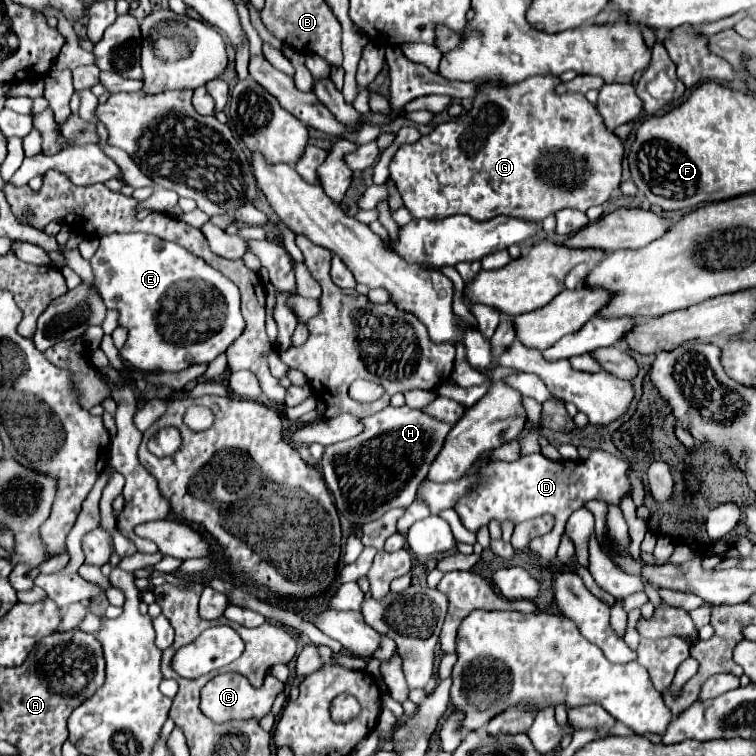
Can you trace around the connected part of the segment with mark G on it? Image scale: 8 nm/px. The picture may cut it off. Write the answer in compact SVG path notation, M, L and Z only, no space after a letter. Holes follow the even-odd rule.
M534 75L512 85L500 81L480 83L480 91L466 115L438 125L432 133L412 145L402 145L390 161L390 177L412 217L444 219L454 213L464 213L476 221L506 215L542 223L548 215L564 207L586 211L594 205L606 203L612 191L620 187L624 145L614 131L604 125L594 103L582 93L568 91L558 95L558 83L560 79L556 75ZM472 147L474 153L468 155L468 149Z

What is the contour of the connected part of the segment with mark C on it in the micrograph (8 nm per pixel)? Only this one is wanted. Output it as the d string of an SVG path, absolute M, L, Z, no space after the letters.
M220 673L202 687L200 709L206 717L216 719L216 723L226 723L234 719L258 719L260 721L262 717L270 713L270 707L282 689L284 689L284 683L280 683L272 675L266 675L262 687L252 687L250 681L240 673Z

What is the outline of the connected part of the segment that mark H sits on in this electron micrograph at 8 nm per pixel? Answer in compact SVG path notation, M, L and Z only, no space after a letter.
M388 405L380 413L364 419L364 431L356 439L348 439L344 443L336 443L324 451L324 481L334 495L338 511L350 519L354 525L364 525L380 519L388 509L394 507L410 507L416 497L418 483L428 475L430 463L436 459L440 449L444 447L444 439L448 431L454 427L444 421L436 421L428 413L420 409L392 407Z

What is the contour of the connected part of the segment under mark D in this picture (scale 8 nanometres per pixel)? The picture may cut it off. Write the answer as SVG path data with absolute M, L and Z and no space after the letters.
M592 449L590 457L584 461L550 461L542 453L524 455L520 461L514 463L486 459L478 469L482 483L460 497L454 505L454 511L458 513L462 525L472 533L478 533L480 527L488 527L490 521L512 521L516 525L544 513L554 515L554 529L542 537L534 537L528 545L534 555L550 563L556 559L556 549L560 545L564 525L576 509L584 507L584 503L592 499L604 501L606 505L620 505L624 495L632 491L628 469L630 465L624 459L614 457L612 453L602 449Z

